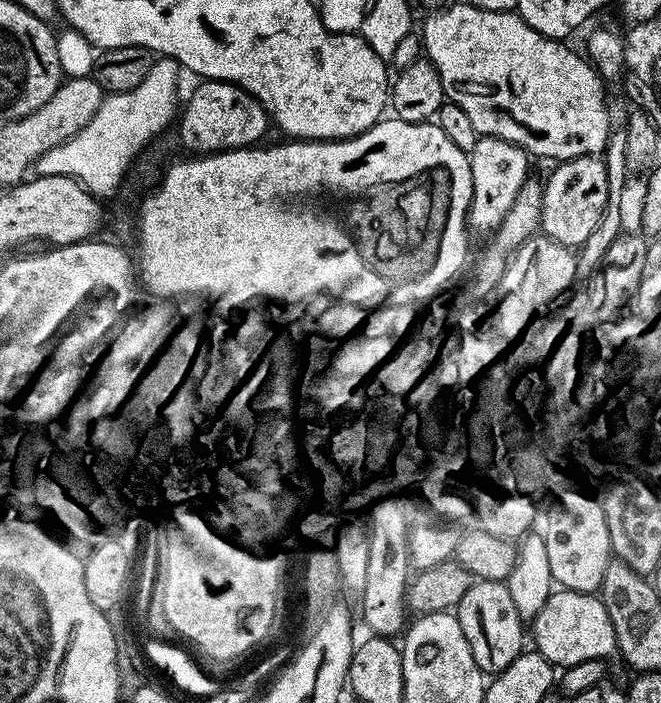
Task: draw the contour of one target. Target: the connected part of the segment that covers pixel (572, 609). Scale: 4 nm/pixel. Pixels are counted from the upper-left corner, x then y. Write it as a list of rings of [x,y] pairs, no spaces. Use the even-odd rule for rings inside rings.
[[[555,589],[530,622],[530,636],[534,638],[535,651],[556,668],[565,668],[571,662],[579,661],[585,653],[595,654],[604,660],[618,654],[609,612],[595,593]],[[584,648],[588,652],[584,652]]]

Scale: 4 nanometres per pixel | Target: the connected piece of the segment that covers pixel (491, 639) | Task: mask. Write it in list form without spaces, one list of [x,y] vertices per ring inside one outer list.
[[[476,580],[470,590],[466,590],[466,598],[462,598],[454,614],[462,626],[462,634],[466,634],[466,642],[470,642],[470,654],[474,654],[474,662],[478,662],[485,674],[506,670],[525,651],[526,624],[521,620],[518,610],[514,610],[507,583]]]

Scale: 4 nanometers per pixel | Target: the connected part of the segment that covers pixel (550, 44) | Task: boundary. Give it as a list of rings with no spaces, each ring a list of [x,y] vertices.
[[[467,2],[460,4],[449,3],[447,6],[432,10],[427,13],[424,20],[424,32],[422,31],[422,52],[427,60],[432,63],[434,70],[438,70],[438,78],[442,82],[447,103],[462,106],[462,110],[470,118],[474,130],[480,136],[493,136],[499,140],[505,140],[516,144],[522,151],[527,152],[529,157],[545,156],[551,162],[563,162],[573,160],[579,156],[589,154],[600,154],[608,145],[608,104],[604,100],[605,81],[599,72],[592,67],[591,63],[583,55],[580,56],[572,48],[567,48],[564,40],[552,40],[548,36],[538,34],[529,24],[523,20],[515,11],[491,12],[470,6]]]

